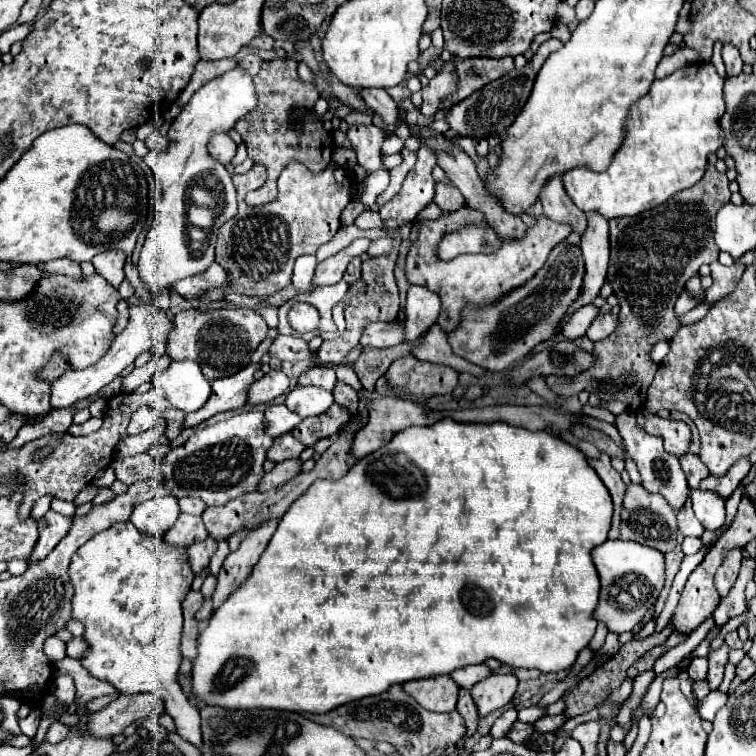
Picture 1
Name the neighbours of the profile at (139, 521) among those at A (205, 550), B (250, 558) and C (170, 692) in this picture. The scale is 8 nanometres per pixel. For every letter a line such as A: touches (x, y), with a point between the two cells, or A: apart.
A: apart
B: apart
C: touches (143, 533)

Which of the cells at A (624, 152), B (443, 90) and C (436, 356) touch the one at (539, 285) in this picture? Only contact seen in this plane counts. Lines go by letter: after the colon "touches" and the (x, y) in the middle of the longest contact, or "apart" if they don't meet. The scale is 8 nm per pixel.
A: apart
B: apart
C: touches (463, 357)

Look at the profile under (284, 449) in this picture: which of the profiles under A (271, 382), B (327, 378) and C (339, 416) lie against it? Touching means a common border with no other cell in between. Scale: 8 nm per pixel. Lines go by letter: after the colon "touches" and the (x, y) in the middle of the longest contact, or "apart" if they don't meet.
A: apart
B: apart
C: touches (297, 439)

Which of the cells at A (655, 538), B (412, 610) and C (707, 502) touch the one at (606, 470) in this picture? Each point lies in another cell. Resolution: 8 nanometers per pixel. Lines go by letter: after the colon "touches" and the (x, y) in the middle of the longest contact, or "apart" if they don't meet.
A: touches (620, 511)
B: touches (607, 491)
C: apart

